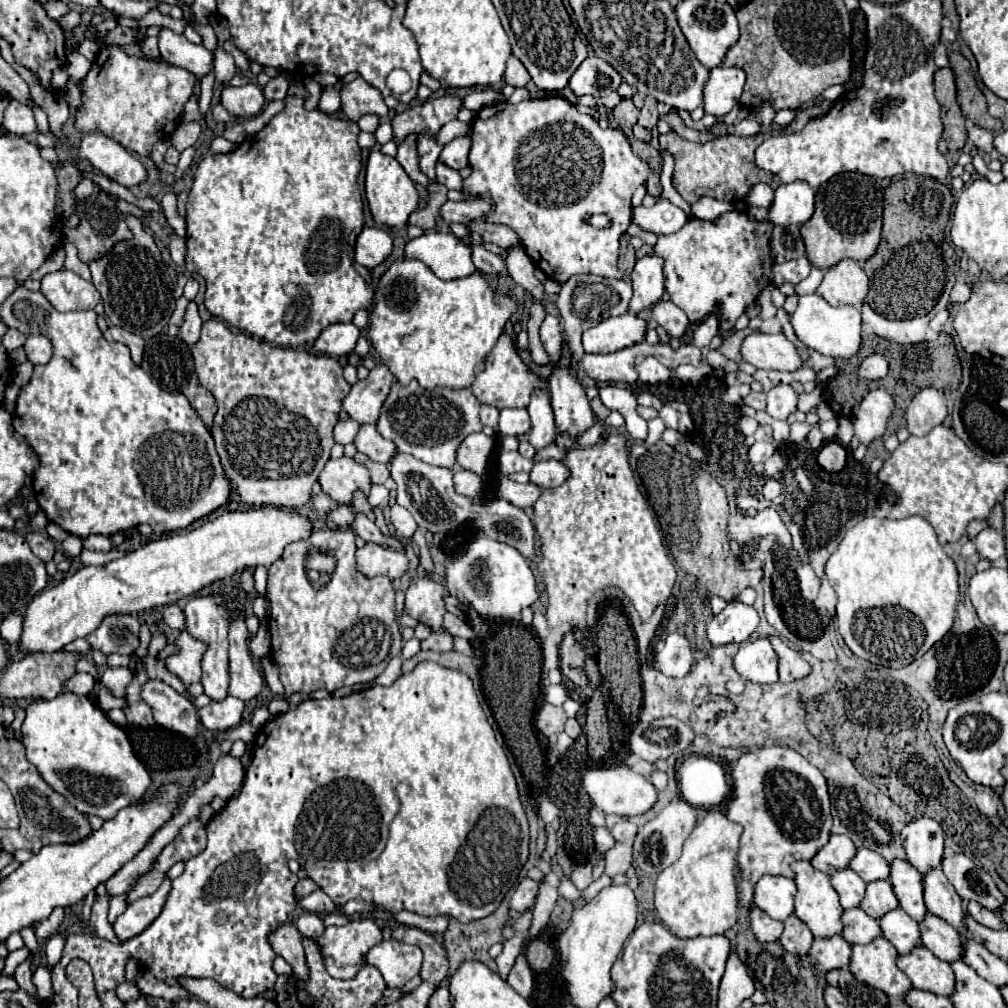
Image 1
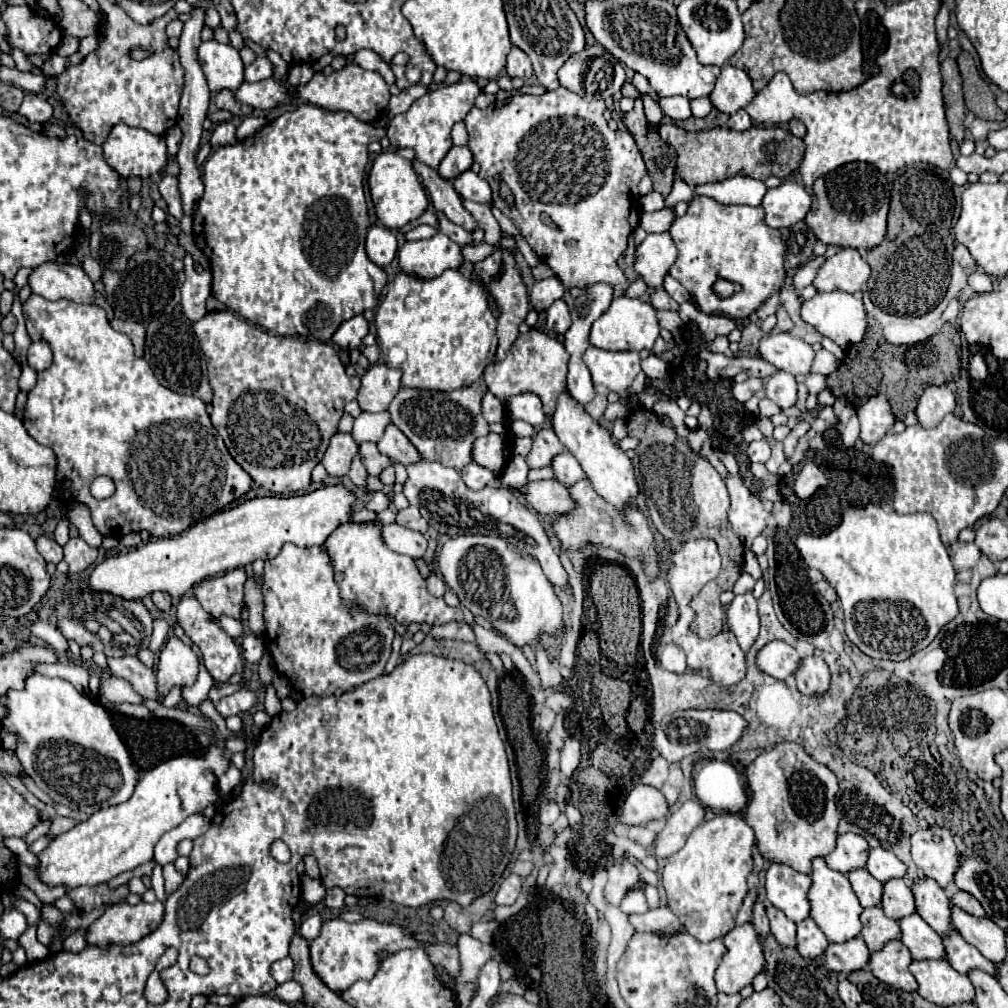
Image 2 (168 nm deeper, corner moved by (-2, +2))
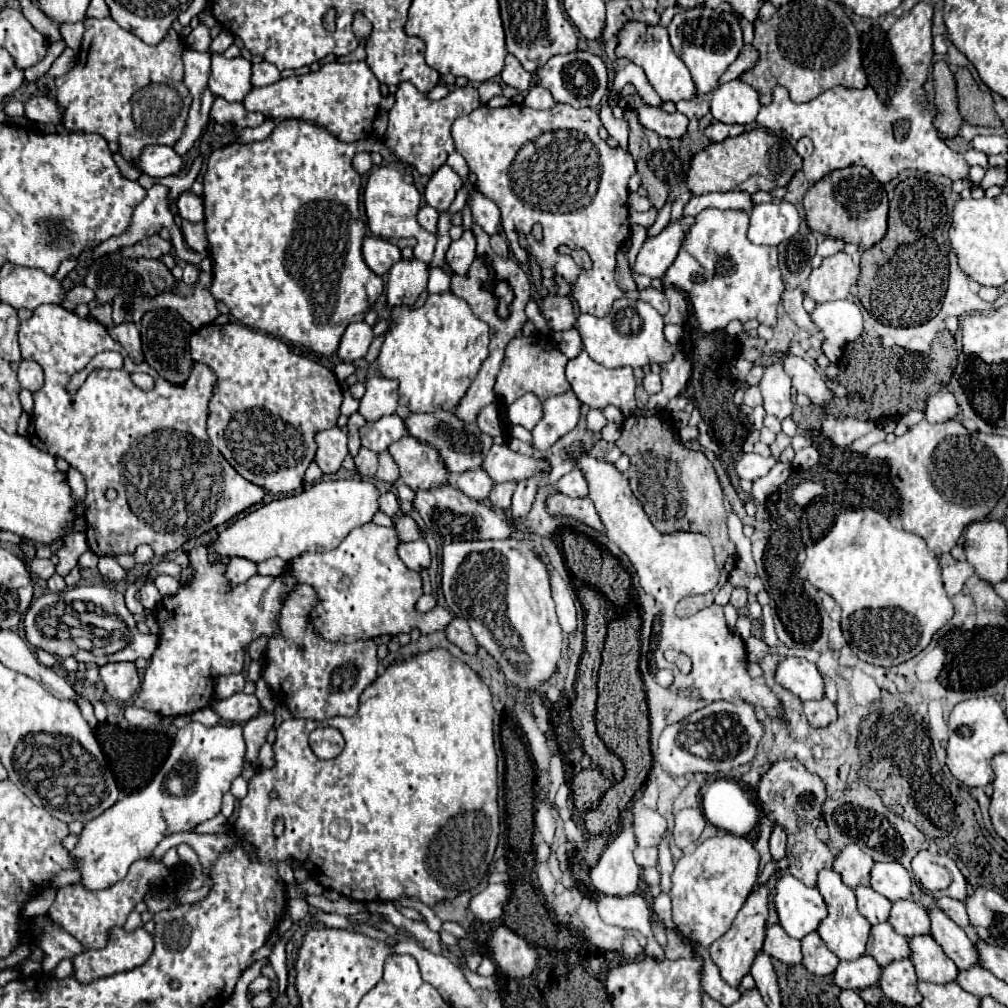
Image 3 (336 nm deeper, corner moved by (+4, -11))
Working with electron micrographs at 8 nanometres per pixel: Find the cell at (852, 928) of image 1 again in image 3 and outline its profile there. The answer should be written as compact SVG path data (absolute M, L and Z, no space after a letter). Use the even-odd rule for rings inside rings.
M879 923L871 927L867 953L881 965L889 965L891 961L905 959L911 955L907 937L897 935L889 923Z

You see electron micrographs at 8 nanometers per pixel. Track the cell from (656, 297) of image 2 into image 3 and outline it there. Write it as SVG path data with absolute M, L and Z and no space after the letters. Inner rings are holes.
M649 287L649 289L639 291L639 299L645 301L645 303L649 303L649 305L653 305L661 315L667 315L667 311L669 311L669 301L665 299L663 291L657 291L657 289Z

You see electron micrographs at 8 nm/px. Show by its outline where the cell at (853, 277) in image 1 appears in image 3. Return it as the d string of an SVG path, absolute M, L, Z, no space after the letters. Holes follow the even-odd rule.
M843 251L825 257L821 267L811 271L807 281L807 295L815 303L849 299L859 281L859 265Z

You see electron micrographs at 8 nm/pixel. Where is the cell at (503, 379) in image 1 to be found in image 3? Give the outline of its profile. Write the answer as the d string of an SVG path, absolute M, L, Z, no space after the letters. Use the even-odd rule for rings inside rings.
M515 337L509 341L505 349L505 359L495 381L495 393L503 397L507 405L529 391L535 393L537 399L541 401L565 393L569 389L569 381L565 379L565 365L567 365L567 357L555 345L553 349L547 349L539 341L527 337Z

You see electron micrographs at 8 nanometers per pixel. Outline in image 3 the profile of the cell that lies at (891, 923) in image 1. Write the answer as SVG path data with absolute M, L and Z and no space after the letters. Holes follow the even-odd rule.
M915 935L913 939L909 939L909 947L911 947L909 959L915 965L919 981L931 981L931 983L955 981L959 969L933 941L931 935Z

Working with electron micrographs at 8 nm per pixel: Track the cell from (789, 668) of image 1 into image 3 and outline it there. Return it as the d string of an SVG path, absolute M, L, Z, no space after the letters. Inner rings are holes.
M827 697L817 701L803 701L803 711L813 727L827 727L831 721L837 719L835 703L831 703Z

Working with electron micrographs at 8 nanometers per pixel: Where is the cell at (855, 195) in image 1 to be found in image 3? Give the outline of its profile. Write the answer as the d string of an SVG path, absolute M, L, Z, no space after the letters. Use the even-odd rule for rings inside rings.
M845 167L817 181L805 195L805 219L813 233L855 243L861 249L877 245L887 233L887 193L865 167Z

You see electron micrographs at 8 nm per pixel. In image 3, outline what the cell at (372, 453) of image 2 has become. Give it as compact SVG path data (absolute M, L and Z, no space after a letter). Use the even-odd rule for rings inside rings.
M359 449L359 455L355 457L355 465L357 465L357 471L361 477L375 477L377 473L377 459L379 455L369 451L369 449Z

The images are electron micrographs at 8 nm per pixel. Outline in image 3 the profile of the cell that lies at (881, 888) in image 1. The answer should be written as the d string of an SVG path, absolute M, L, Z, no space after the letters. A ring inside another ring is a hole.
M899 899L891 907L889 925L903 937L929 933L929 917L925 907L919 907L913 899Z

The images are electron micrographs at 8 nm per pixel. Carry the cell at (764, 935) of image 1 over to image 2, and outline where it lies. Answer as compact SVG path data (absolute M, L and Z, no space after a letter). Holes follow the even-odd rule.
M765 904L767 906L767 916L771 920L771 934L777 938L779 944L783 946L795 946L797 944L797 928L791 920L787 920L787 916L777 910L775 906L771 904Z

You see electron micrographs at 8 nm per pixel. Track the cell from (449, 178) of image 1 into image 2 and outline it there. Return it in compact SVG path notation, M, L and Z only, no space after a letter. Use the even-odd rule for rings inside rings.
M473 170L463 172L455 182L455 190L465 198L479 204L491 204L491 186L487 180L479 178Z

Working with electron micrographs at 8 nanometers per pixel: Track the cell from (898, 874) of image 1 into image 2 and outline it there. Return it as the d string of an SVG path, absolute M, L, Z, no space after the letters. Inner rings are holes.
M921 876L913 884L913 894L917 902L917 914L939 936L947 936L955 930L951 922L951 900L937 882L931 882L931 878Z

